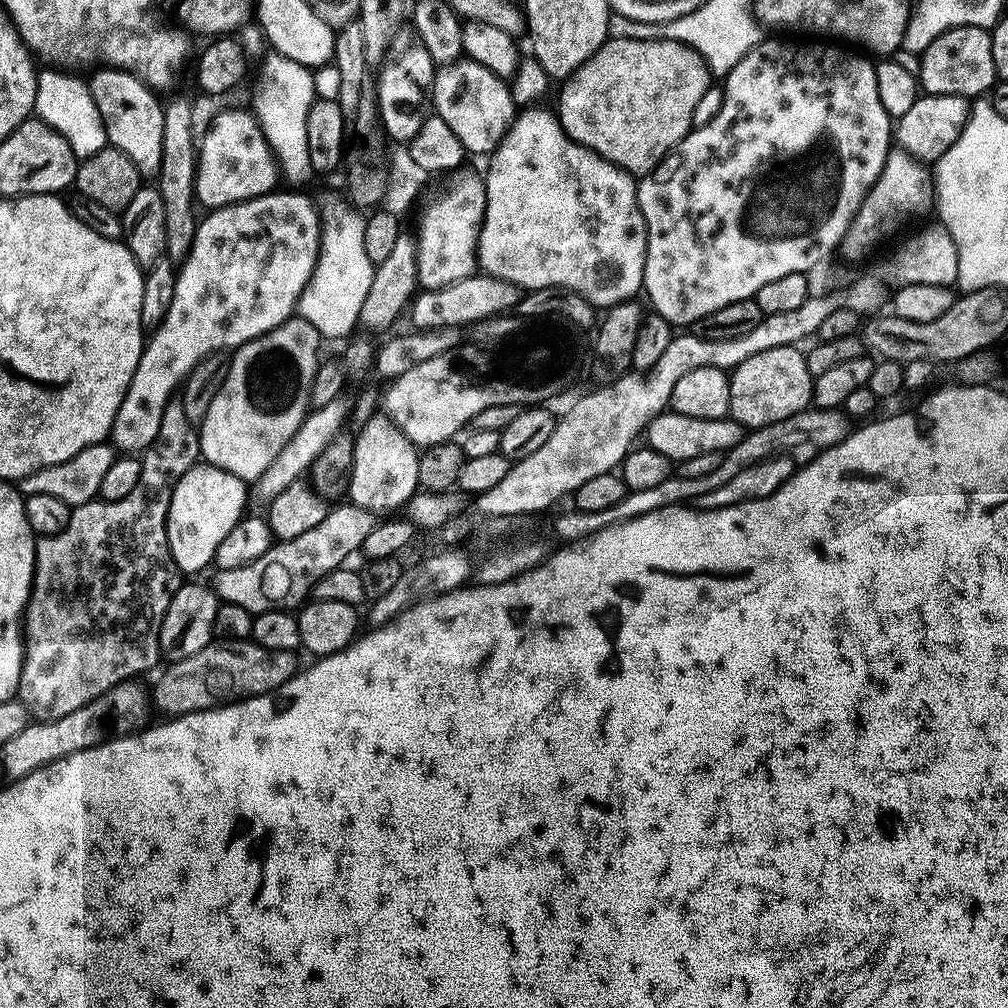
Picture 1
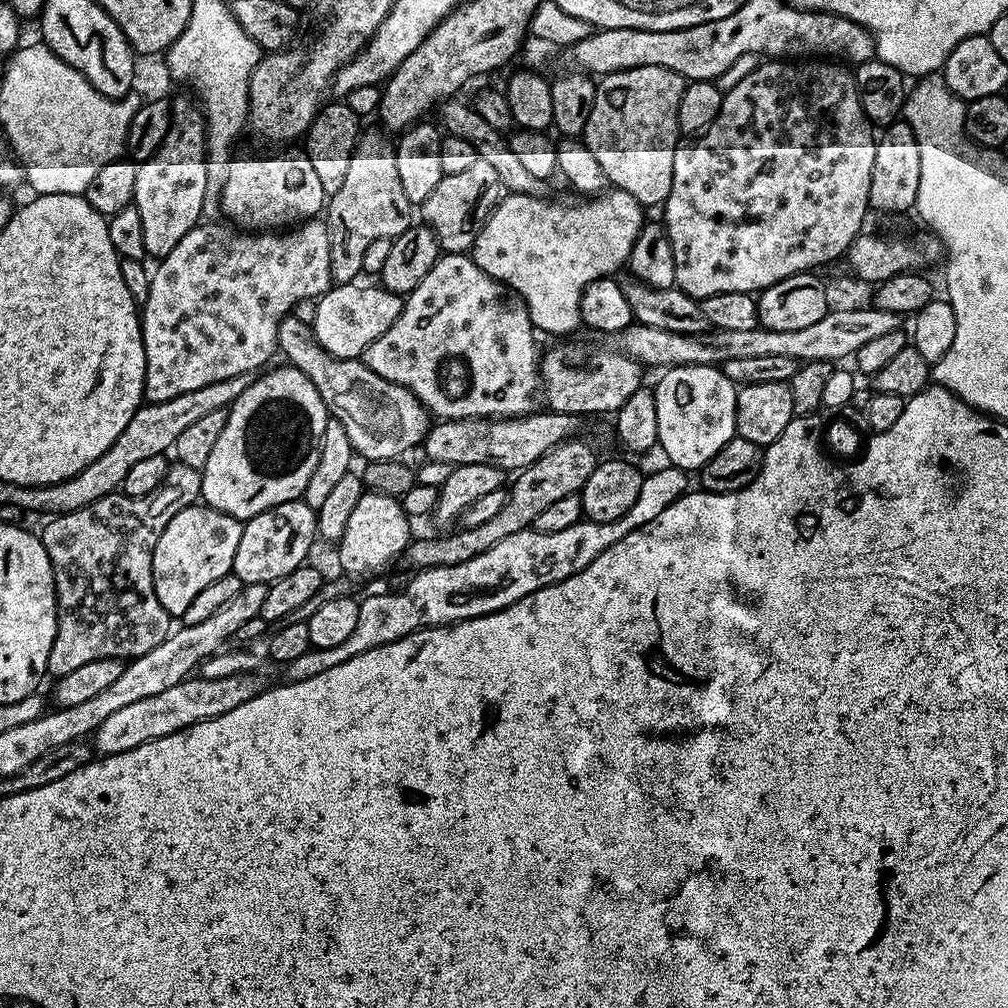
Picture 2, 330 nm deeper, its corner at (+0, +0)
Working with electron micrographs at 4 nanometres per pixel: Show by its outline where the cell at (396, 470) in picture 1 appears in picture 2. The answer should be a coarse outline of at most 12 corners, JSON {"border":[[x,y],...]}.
{"border":[[365,491],[338,541],[345,577],[376,576],[414,533],[394,496]]}

